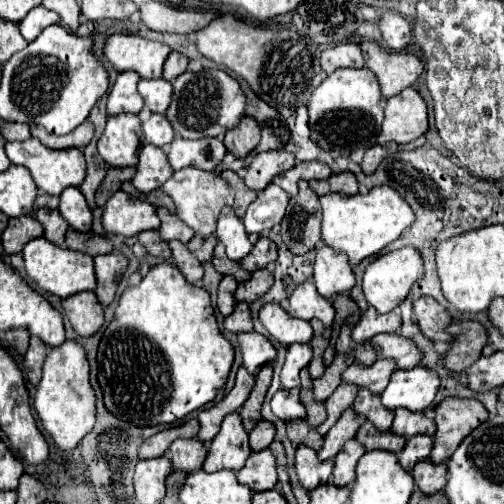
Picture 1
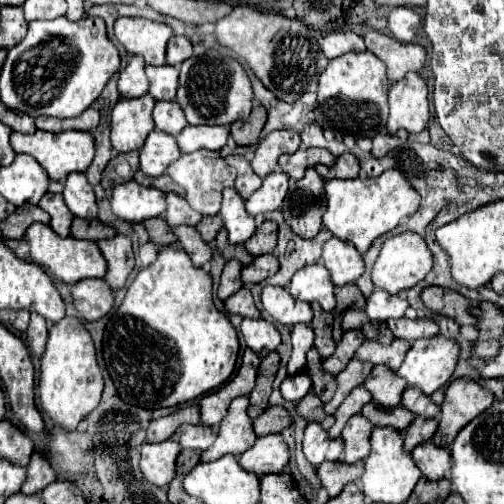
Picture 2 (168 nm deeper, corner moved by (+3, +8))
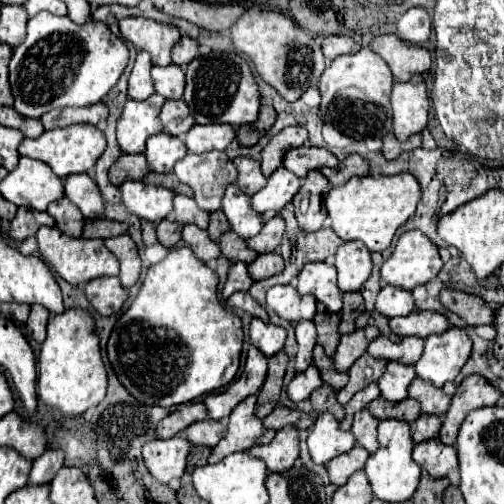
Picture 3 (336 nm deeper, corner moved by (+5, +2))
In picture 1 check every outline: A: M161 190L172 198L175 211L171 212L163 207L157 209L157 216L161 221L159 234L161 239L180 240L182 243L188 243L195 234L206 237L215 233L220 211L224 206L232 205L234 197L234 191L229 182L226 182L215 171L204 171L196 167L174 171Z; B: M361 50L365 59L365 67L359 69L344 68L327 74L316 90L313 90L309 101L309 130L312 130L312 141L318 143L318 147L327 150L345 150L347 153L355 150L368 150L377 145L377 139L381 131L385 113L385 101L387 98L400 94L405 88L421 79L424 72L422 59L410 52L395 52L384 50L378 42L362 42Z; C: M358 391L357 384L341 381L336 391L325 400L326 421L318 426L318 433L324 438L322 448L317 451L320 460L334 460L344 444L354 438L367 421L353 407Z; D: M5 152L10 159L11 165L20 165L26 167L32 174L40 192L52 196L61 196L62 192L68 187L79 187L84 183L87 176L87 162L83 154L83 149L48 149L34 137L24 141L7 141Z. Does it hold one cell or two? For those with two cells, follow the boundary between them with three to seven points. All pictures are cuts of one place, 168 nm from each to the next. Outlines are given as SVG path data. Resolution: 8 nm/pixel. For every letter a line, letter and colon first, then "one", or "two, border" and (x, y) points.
A: two, border (174, 211), (184, 222), (195, 233)
B: two, border (364, 67), (367, 67), (376, 77), (385, 100)
C: two, border (352, 407), (348, 407), (322, 436)
D: one

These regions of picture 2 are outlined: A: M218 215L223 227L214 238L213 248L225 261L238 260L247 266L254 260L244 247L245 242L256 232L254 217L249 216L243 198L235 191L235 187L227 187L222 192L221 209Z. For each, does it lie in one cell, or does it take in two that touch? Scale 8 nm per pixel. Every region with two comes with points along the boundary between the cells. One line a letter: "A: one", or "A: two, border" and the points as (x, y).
A: two, border (223, 226), (223, 230), (231, 243), (243, 245)

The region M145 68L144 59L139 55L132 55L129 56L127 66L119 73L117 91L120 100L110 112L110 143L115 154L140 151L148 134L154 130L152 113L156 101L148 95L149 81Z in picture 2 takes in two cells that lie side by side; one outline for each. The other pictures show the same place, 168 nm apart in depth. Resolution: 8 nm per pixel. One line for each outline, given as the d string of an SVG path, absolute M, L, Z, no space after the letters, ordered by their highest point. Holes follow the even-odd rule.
M129 56L128 64L121 70L119 80L117 80L120 99L139 98L148 94L149 81L145 68L146 64L141 56Z
M145 94L139 98L120 99L117 104L114 104L110 112L110 143L115 154L140 151L148 134L154 130L152 113L155 103L154 98Z

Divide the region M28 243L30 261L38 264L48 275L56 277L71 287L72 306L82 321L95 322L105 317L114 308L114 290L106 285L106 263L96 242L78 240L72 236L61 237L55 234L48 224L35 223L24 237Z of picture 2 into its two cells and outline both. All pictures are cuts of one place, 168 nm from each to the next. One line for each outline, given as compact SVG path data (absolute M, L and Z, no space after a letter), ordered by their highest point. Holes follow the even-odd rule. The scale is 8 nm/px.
M35 223L24 237L28 243L30 261L38 264L48 275L56 277L65 284L73 285L86 278L101 278L106 276L106 263L96 242L91 240L78 240L72 236L61 237L55 234L48 224Z
M86 278L71 287L72 306L82 321L95 322L114 308L114 290L101 278Z

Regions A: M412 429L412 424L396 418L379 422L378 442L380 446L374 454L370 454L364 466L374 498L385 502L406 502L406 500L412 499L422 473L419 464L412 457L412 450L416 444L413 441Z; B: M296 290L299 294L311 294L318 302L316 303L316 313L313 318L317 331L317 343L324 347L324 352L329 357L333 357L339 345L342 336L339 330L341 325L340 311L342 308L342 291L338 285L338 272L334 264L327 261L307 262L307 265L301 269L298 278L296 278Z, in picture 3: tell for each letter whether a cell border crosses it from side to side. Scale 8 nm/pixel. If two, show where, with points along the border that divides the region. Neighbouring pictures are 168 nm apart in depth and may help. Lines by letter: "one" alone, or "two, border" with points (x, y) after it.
A: one
B: two, border (318, 302), (320, 301), (331, 312), (339, 313)

